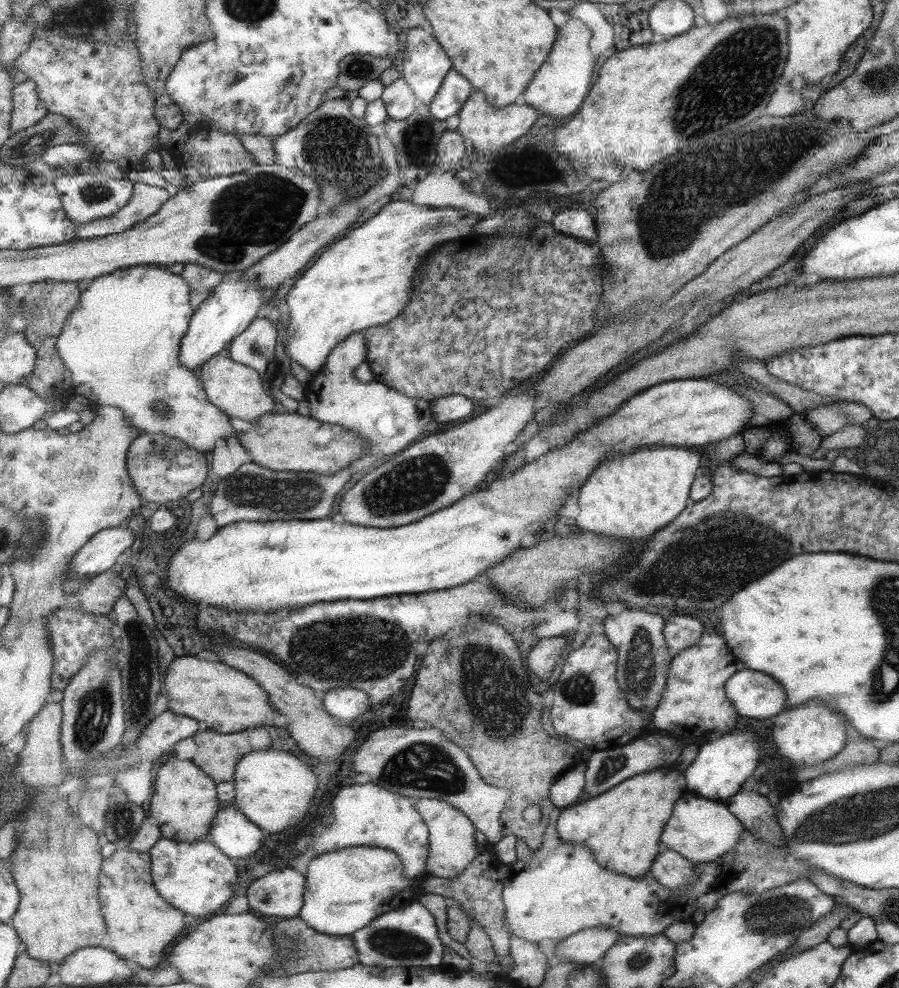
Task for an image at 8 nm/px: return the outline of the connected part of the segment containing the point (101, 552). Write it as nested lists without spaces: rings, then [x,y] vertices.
[[[119,526],[101,530],[80,550],[70,566],[70,577],[86,577],[115,572],[117,558],[131,548],[133,530]]]

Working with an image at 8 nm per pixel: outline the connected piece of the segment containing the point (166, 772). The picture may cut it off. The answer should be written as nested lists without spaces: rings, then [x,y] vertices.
[[[168,756],[160,762],[157,769],[157,777],[153,782],[153,793],[149,800],[148,817],[160,830],[162,838],[173,839],[175,842],[193,842],[194,840],[205,839],[210,832],[214,816],[219,811],[219,802],[216,797],[216,783],[212,778],[205,775],[195,763],[189,760],[181,760]]]

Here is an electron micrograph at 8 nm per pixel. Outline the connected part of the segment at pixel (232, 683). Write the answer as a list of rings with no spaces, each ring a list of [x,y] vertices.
[[[191,656],[174,658],[169,664],[164,693],[168,696],[170,711],[204,722],[207,730],[219,734],[233,734],[265,726],[265,722],[275,714],[265,690],[261,690],[251,678],[225,664],[197,660]]]

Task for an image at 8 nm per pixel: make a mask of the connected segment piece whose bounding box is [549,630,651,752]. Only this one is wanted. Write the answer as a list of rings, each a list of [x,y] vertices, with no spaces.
[[[597,630],[581,648],[565,656],[556,683],[550,688],[553,702],[549,709],[552,727],[557,734],[574,739],[590,752],[624,746],[640,737],[651,722],[651,714],[633,710],[616,683],[616,647]]]

